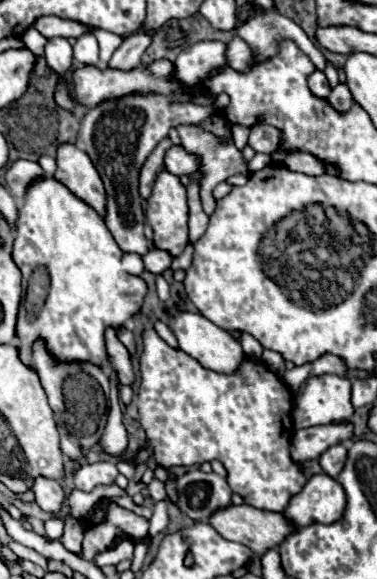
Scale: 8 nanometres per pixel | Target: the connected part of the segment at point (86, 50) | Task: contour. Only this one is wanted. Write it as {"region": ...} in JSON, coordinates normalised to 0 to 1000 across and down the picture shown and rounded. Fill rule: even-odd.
{"region":[[[223,57],[196,78],[196,102],[212,109],[260,109],[260,71],[249,57]]]}

